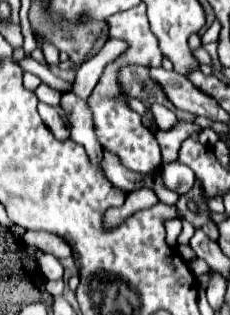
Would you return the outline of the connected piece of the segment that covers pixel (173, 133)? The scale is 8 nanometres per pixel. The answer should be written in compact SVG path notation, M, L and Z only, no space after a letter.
M178 122L172 130L168 132L162 132L158 130L156 132L156 140L160 144L160 150L162 150L162 158L164 158L164 164L168 162L174 162L178 158L178 150L182 146L182 142L194 134L200 134L200 126L198 124L188 124L188 122Z

